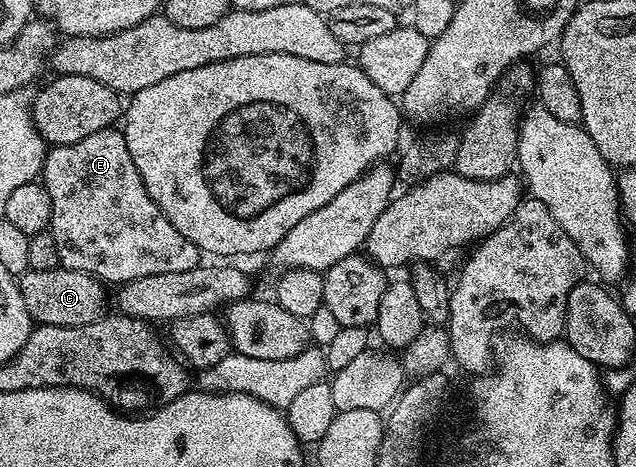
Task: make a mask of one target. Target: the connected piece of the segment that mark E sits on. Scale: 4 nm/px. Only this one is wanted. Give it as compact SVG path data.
M120 129L94 132L76 144L49 146L45 151L45 165L41 167L40 177L51 196L49 230L59 247L61 265L67 269L89 273L105 284L124 284L139 280L139 276L159 276L159 272L187 272L202 265L201 249L191 244L191 240L187 240L187 236L183 236L183 232L179 232L179 228L175 228L175 224L163 216L159 204L151 200L139 176L139 168L135 168L131 152L127 152L127 140Z

